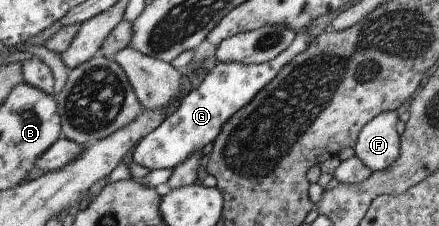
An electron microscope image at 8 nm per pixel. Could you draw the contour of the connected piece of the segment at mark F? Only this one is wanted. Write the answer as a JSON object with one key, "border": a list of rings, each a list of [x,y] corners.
{"border":[[[387,111],[374,116],[360,128],[353,152],[371,173],[388,169],[399,156],[400,140],[395,131],[397,120],[395,111]]]}

